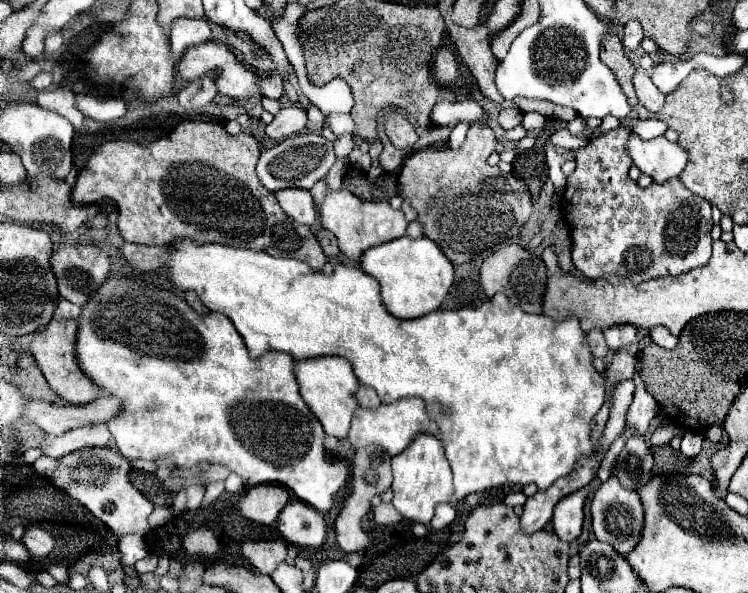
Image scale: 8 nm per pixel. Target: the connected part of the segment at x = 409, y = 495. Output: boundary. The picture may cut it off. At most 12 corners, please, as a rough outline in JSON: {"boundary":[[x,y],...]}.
{"boundary":[[418,434],[392,458],[392,504],[428,524],[452,498],[442,442]]}

